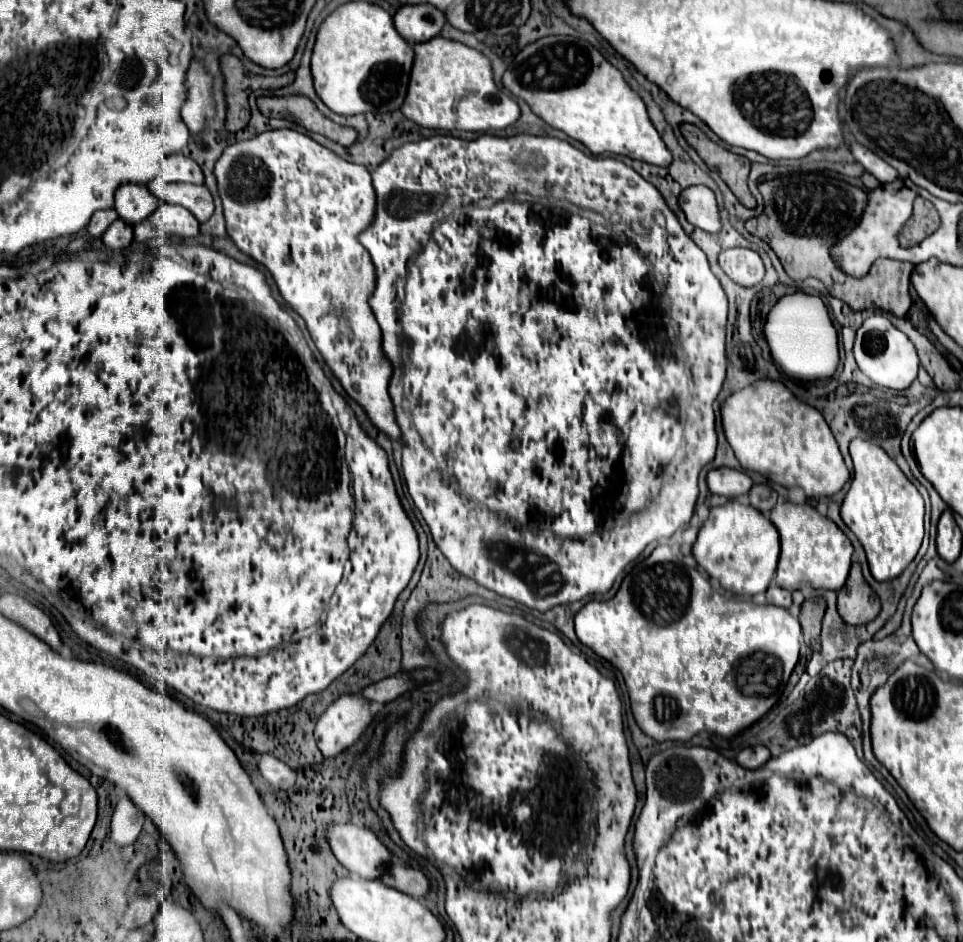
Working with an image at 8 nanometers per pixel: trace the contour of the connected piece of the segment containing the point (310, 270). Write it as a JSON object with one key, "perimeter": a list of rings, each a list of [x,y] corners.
{"perimeter":[[[276,129],[260,133],[254,139],[228,145],[216,161],[214,175],[220,187],[228,235],[236,247],[272,273],[282,299],[306,321],[312,341],[320,349],[326,365],[340,379],[344,391],[364,407],[380,431],[384,431],[392,441],[398,441],[400,429],[388,395],[392,365],[382,355],[380,327],[368,305],[368,293],[372,293],[376,277],[368,251],[356,239],[356,235],[364,231],[374,217],[376,195],[370,171],[362,165],[344,161],[304,133]]]}

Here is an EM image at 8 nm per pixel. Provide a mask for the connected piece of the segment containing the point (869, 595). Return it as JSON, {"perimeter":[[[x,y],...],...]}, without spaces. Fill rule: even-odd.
{"perimeter":[[[852,563],[850,577],[838,591],[838,613],[848,625],[866,625],[880,613],[880,599],[866,583],[860,563]]]}

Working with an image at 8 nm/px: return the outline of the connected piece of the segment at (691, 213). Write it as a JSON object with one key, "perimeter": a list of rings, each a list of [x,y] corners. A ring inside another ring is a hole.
{"perimeter":[[[694,185],[684,189],[684,193],[680,193],[680,207],[694,227],[704,229],[708,233],[722,231],[716,197],[706,185]]]}

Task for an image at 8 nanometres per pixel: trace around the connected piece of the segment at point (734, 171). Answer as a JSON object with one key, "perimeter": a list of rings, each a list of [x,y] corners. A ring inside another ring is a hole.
{"perimeter":[[[684,123],[682,127],[684,139],[696,149],[696,153],[706,161],[706,165],[716,171],[724,183],[732,189],[732,193],[748,207],[756,207],[756,199],[748,189],[748,175],[750,175],[750,161],[742,155],[736,155],[716,143],[712,143],[696,125]]]}

